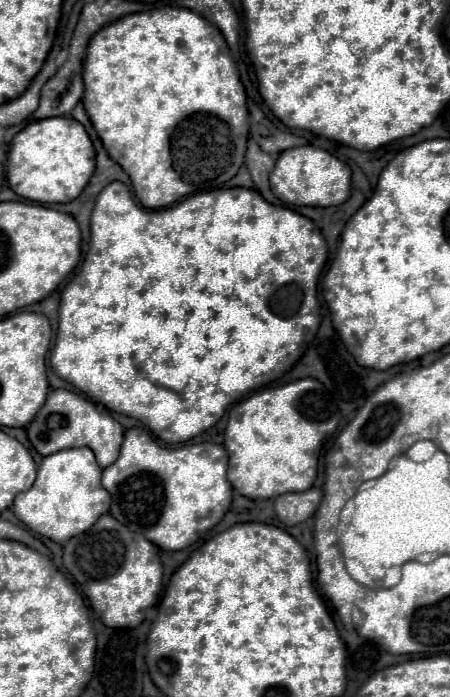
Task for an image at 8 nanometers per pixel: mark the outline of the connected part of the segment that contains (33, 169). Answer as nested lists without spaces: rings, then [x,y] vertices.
[[[48,117],[28,123],[10,145],[8,155],[8,185],[10,189],[38,203],[68,203],[76,199],[94,173],[96,153],[92,141],[72,117]]]

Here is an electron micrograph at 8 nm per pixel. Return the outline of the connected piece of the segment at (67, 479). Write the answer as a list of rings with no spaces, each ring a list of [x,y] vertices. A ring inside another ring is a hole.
[[[88,447],[62,449],[54,455],[44,457],[38,467],[38,477],[28,491],[14,497],[14,515],[34,533],[48,537],[52,541],[68,541],[76,533],[90,529],[100,515],[108,513],[110,497],[100,485],[100,473],[94,453]]]

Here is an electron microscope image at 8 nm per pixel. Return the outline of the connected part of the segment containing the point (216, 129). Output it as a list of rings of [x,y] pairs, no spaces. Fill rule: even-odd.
[[[160,7],[152,11],[142,11],[142,13],[132,13],[126,17],[120,17],[118,21],[106,25],[100,29],[88,43],[88,53],[84,59],[82,73],[84,91],[82,103],[96,133],[100,135],[106,151],[110,157],[130,175],[134,193],[138,201],[146,209],[160,209],[166,207],[178,199],[192,195],[192,193],[202,193],[202,191],[212,191],[218,189],[222,183],[230,181],[238,169],[244,163],[244,153],[246,153],[246,141],[248,141],[248,109],[246,109],[246,91],[240,81],[240,75],[232,63],[230,49],[220,33],[218,27],[212,27],[206,19],[196,15],[190,9],[184,7]]]

